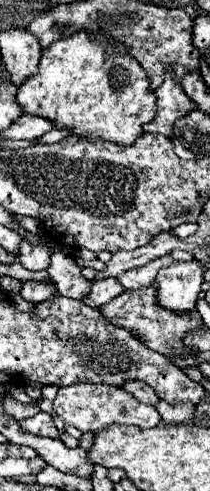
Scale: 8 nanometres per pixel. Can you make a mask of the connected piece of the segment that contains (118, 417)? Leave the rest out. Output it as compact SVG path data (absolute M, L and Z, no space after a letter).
M74 383L68 387L60 387L58 395L52 401L56 417L60 417L66 425L74 425L76 429L84 431L98 431L112 423L122 425L138 425L142 429L154 427L160 421L156 407L140 403L130 393L122 391L122 387L106 385L106 383Z

